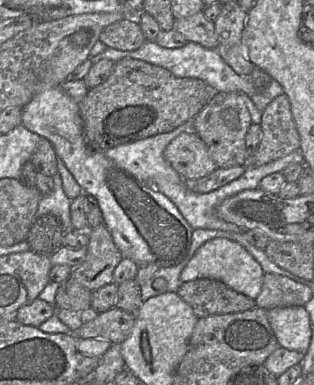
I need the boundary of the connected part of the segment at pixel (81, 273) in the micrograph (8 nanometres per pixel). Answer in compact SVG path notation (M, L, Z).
M105 224L87 231L88 245L84 262L70 277L90 291L113 282L113 272L124 257Z

